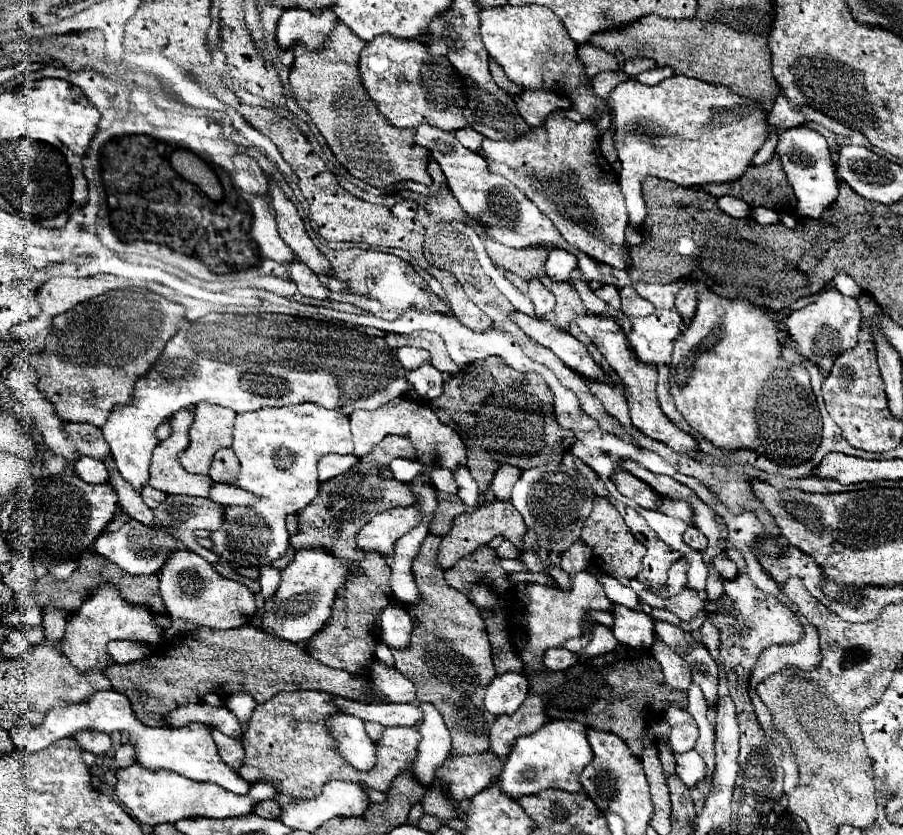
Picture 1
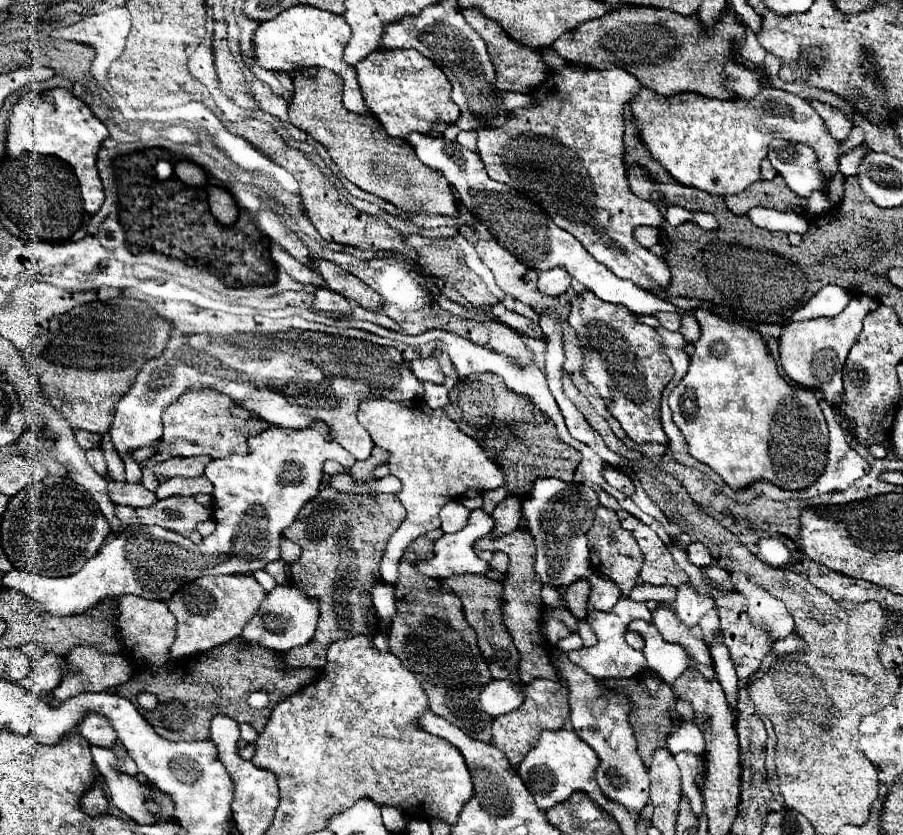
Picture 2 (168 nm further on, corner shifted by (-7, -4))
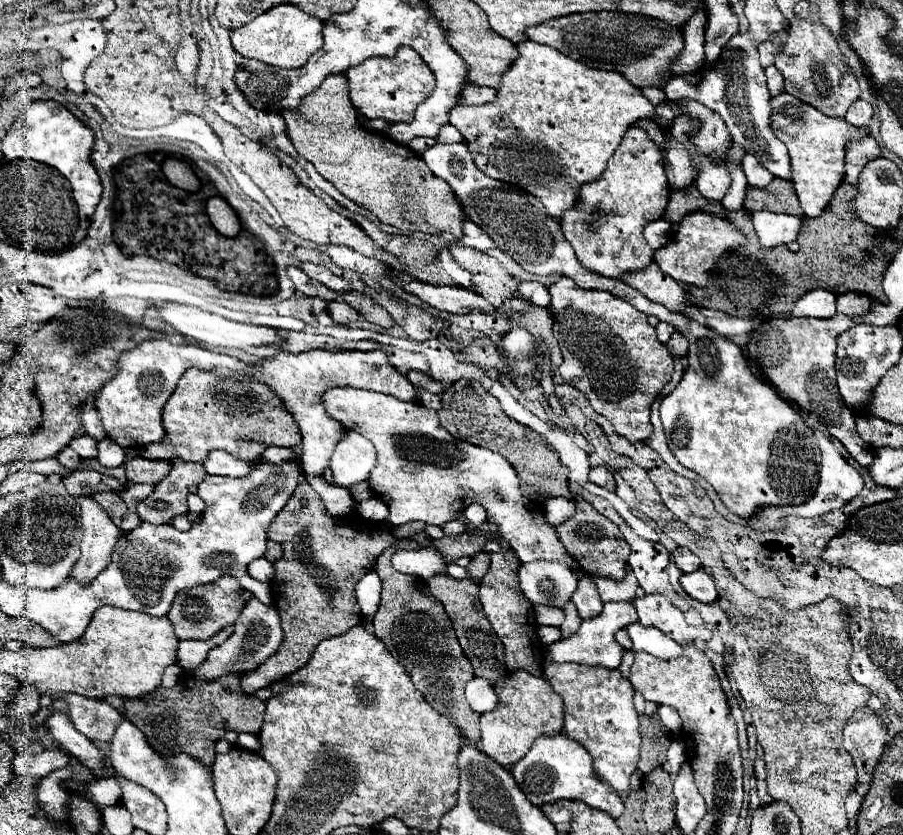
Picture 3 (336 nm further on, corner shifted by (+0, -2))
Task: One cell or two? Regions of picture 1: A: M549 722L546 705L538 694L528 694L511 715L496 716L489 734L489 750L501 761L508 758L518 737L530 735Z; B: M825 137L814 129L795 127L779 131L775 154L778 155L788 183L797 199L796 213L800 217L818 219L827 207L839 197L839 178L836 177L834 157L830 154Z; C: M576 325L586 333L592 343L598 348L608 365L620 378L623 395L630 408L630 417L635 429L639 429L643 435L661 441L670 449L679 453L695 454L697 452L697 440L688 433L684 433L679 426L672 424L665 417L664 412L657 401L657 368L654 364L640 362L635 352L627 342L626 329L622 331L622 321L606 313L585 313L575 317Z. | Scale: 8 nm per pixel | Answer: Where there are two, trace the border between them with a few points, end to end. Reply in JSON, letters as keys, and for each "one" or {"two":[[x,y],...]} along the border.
{"A":"one","B":"one","C":"one"}

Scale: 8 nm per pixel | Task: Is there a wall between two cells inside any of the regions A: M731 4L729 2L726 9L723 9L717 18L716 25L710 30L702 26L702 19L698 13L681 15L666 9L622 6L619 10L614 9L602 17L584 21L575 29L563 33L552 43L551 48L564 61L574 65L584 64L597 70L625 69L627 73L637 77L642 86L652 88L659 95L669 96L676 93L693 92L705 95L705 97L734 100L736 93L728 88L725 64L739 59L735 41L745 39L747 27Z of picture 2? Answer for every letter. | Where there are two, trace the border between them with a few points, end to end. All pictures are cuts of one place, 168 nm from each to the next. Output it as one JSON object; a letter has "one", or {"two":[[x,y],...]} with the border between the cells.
{"A":"one"}

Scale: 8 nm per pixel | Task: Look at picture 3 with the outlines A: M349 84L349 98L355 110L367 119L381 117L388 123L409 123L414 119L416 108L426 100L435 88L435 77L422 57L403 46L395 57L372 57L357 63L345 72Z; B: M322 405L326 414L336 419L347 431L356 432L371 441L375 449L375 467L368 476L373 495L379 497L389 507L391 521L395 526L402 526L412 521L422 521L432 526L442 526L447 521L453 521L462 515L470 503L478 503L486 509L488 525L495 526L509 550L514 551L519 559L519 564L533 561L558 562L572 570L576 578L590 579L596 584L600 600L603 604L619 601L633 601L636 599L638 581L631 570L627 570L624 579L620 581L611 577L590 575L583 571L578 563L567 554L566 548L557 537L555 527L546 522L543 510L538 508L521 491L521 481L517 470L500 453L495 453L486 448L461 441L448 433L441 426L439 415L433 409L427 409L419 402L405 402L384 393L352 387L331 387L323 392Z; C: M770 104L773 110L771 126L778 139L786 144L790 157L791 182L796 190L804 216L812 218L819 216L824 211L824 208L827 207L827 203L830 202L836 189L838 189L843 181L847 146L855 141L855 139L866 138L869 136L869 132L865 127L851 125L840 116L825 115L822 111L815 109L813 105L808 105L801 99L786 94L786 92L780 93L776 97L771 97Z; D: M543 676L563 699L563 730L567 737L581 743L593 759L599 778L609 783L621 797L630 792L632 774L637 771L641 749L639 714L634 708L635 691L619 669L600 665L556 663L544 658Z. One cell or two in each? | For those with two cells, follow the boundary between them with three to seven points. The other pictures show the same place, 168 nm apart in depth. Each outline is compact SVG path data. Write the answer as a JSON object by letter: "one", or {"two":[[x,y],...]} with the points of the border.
{"A":"one","B":"one","C":"one","D":"one"}

